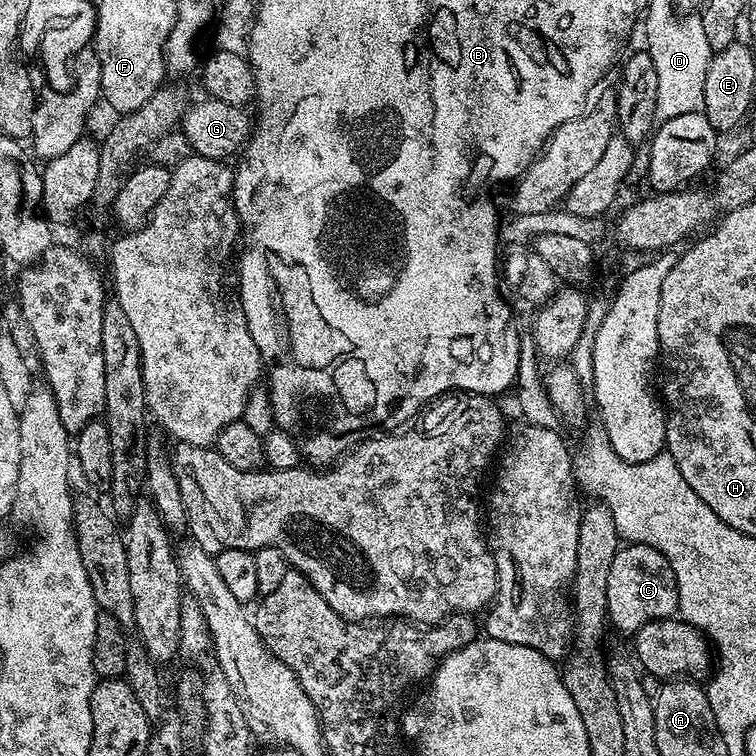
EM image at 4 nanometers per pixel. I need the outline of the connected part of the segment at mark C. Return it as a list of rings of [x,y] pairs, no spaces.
[[[645,544],[623,545],[610,564],[606,586],[609,621],[633,635],[654,620],[671,619],[678,611],[677,579],[664,554]]]

